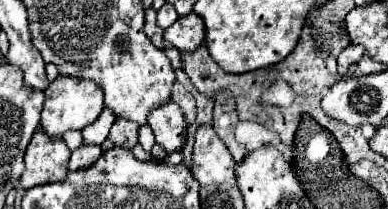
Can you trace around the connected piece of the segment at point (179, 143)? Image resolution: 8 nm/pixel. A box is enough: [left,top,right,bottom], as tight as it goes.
[149,100,187,152]

